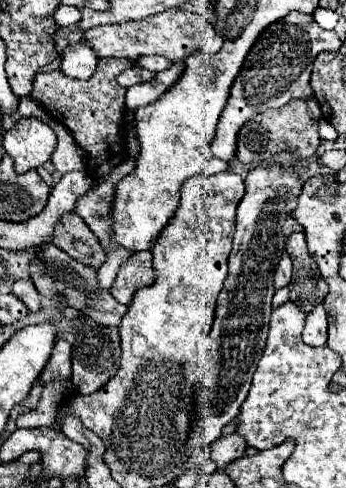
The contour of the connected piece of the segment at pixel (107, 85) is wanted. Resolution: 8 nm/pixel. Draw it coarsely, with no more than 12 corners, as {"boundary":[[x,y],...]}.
{"boundary":[[102,58],[88,80],[36,74],[32,98],[104,178],[126,158],[126,88],[138,60]]}

